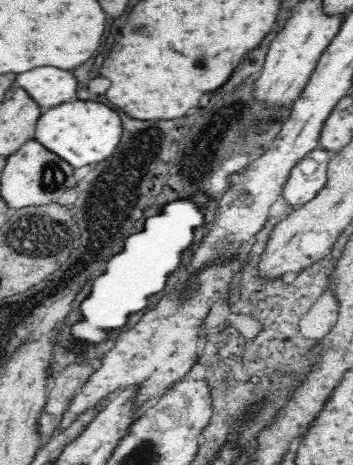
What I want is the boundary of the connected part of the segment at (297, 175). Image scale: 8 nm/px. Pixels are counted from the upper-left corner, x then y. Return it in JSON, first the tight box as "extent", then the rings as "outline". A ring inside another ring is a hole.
{"extent":[284,147,334,206],"outline":[[[319,147],[305,155],[297,166],[291,169],[284,197],[290,205],[301,206],[319,195],[321,188],[325,188],[329,175],[327,166],[334,152]]]}

